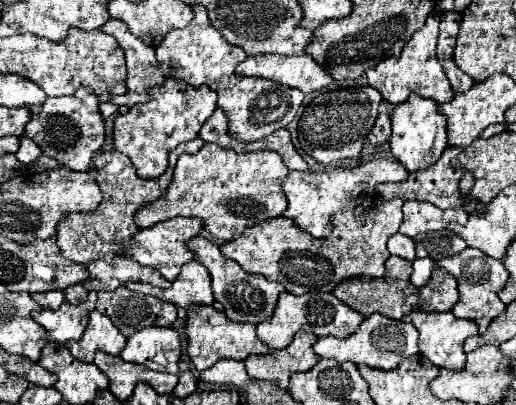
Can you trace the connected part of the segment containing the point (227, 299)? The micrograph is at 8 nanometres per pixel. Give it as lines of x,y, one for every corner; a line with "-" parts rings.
197,236
195,240
191,240
191,242
189,242
189,248
191,248
191,252
195,252
197,260
209,268
211,280
213,280
215,300
223,304
225,314
227,314
231,320
259,324
259,322
263,322
263,320
267,320
267,318
273,316
277,298
279,298
281,292
285,292
283,284
265,280
263,276
257,276
257,274
247,274
235,260
225,258
225,256
221,254
221,250
219,250
217,244
213,244
211,240
207,240
207,238
203,238
203,236

